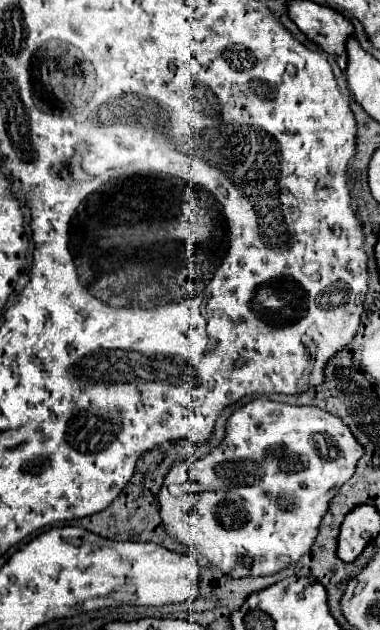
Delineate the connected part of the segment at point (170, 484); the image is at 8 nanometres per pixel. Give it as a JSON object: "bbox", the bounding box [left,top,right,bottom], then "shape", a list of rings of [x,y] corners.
{"bbox":[158,397,364,577],"shape":[[[260,397],[240,407],[228,419],[226,437],[220,447],[200,461],[174,463],[158,495],[160,517],[172,537],[192,545],[224,573],[232,577],[274,575],[312,549],[334,493],[354,475],[356,461],[362,453],[364,449],[358,445],[348,425],[328,411]]]}

